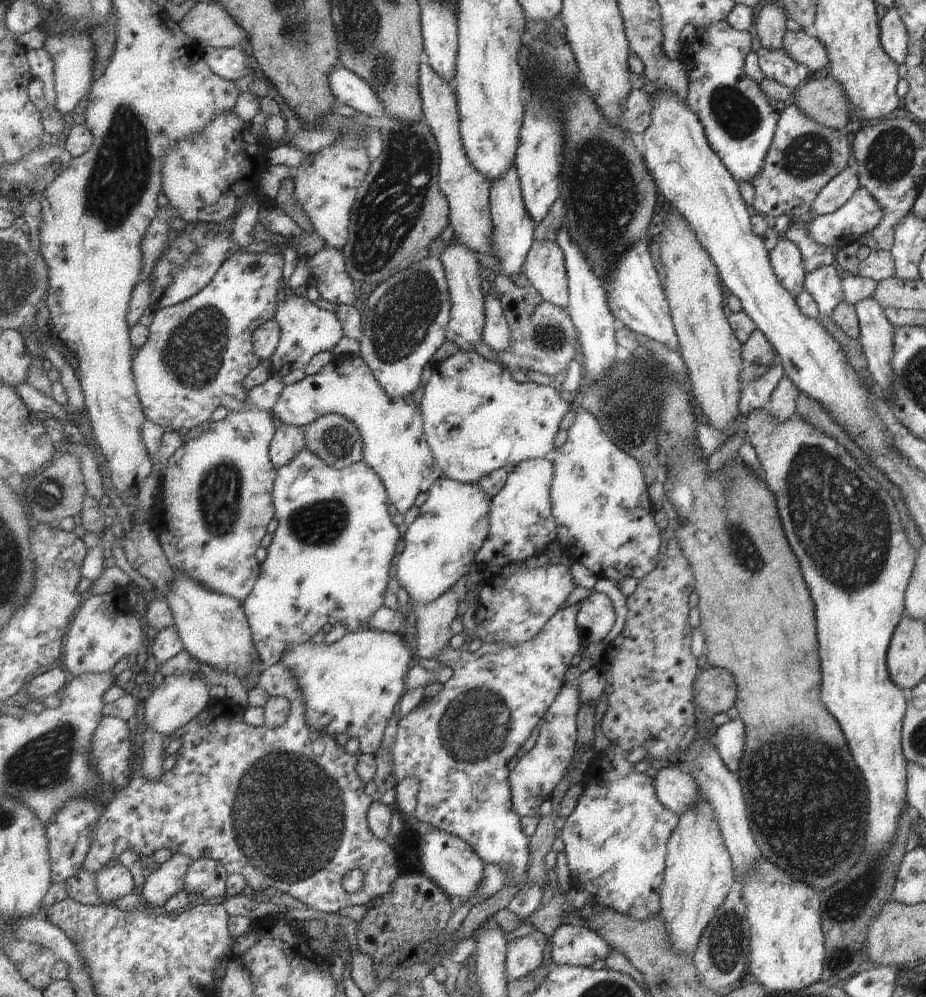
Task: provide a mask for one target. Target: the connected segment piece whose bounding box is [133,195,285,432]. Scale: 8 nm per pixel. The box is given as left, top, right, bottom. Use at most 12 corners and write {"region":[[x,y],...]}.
{"region":[[238,250],[155,313],[133,374],[148,420],[199,429],[252,408],[254,334],[278,313],[282,251]]}

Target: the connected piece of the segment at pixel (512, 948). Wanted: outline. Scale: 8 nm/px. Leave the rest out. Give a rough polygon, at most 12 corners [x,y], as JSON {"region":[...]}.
{"region":[[546,934],[509,942],[509,979],[522,979],[545,960]]}

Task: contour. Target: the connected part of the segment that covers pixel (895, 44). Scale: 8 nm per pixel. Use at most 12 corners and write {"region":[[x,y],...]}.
{"region":[[896,10],[878,20],[885,54],[903,64],[907,33]]}

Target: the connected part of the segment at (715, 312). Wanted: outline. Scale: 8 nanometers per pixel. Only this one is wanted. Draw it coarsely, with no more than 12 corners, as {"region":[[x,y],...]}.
{"region":[[679,212],[661,256],[680,356],[707,425],[739,414],[739,342],[717,270]]}

